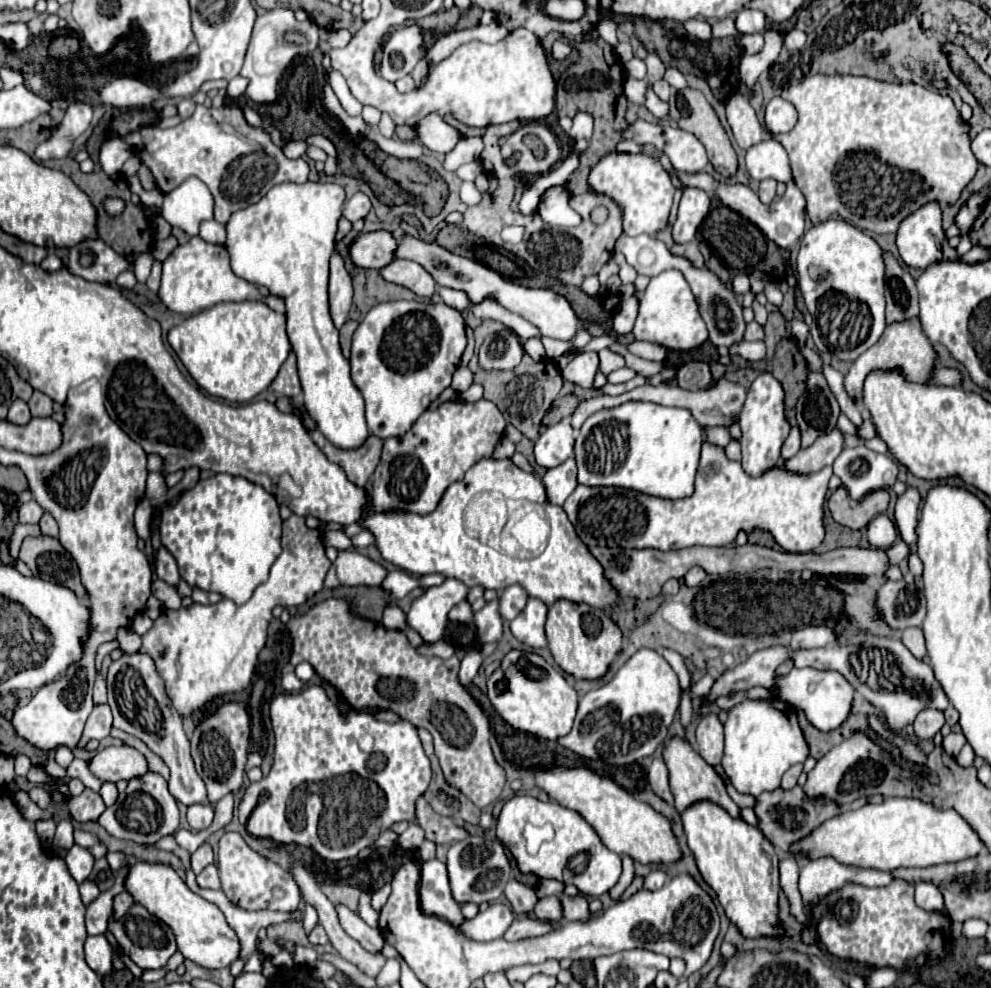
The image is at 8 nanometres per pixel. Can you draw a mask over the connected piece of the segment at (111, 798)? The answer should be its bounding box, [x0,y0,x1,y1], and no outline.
[100,783,118,807]

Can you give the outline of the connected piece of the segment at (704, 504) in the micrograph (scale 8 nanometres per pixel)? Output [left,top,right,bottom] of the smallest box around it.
[564,443,832,553]

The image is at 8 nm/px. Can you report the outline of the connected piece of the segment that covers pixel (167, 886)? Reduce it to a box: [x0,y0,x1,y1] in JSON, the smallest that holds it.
[124,861,240,969]

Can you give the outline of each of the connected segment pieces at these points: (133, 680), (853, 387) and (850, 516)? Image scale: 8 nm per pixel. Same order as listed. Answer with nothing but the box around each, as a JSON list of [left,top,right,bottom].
[[106,653,208,805],[844,317,938,401],[828,487,888,529]]

